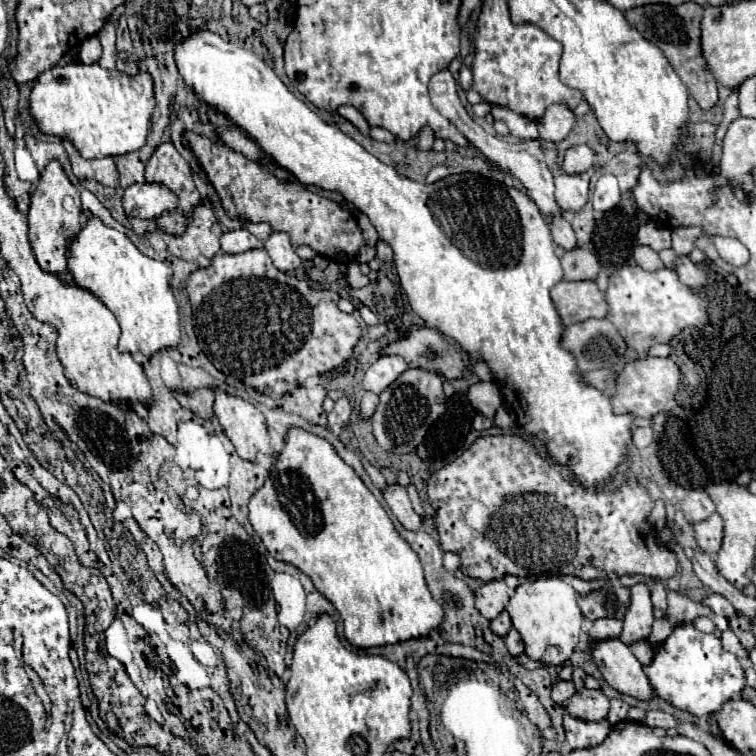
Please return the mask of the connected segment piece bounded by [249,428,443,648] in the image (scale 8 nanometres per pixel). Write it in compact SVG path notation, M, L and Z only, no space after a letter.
M289 428L287 430L287 438L285 438L285 448L273 456L273 468L265 480L265 484L251 496L249 500L249 522L253 526L253 530L257 532L257 536L263 540L267 552L281 560L281 562L289 562L293 566L297 566L301 572L305 572L315 588L327 598L331 600L331 604L337 608L337 612L341 614L343 618L343 624L345 624L345 638L357 646L357 648L371 648L371 646L383 646L383 644L395 644L395 642L403 642L403 640L409 640L409 638L419 638L419 636L427 636L431 630L439 628L441 620L443 620L443 612L441 612L441 606L429 596L429 588L425 584L425 578L423 578L423 568L421 568L421 562L419 562L419 556L411 550L411 546L399 536L399 532L395 530L391 518L387 516L385 508L377 502L377 498L369 492L369 488L361 482L361 478L355 474L355 470L345 464L341 460L341 456L337 454L335 446L329 444L325 438L321 436L315 436L303 428Z

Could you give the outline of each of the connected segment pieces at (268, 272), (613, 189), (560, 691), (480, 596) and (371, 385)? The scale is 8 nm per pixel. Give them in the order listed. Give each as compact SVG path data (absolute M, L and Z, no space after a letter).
M253 248L247 252L239 252L239 254L217 254L209 268L197 268L187 278L187 294L189 294L191 306L193 306L193 314L195 314L195 334L199 338L199 346L205 352L205 356L213 362L213 366L217 370L221 370L223 374L233 376L247 386L253 386L261 394L267 394L271 398L281 398L285 392L291 390L291 386L297 388L297 378L311 376L313 364L343 364L343 362L347 362L353 356L353 348L357 346L359 338L363 336L363 326L357 318L353 318L351 314L345 314L337 308L339 294L335 290L315 290L309 286L307 280L299 280L295 276L289 276L289 274L277 270L273 264L271 266L269 264L271 264L271 260L269 260L269 254L265 252L265 248Z
M603 174L593 192L593 208L599 212L607 212L615 208L621 200L621 192L617 186L617 178L613 174Z
M559 680L559 682L555 682L555 686L553 686L551 698L553 698L557 704L565 704L573 694L575 694L573 682L563 682L563 680Z
M491 580L475 592L475 608L489 620L495 620L509 602L509 588L503 580Z
M379 356L377 362L373 362L363 378L363 388L369 392L383 392L389 384L393 384L397 380L397 376L401 376L405 370L409 368L409 364L401 358L401 356Z

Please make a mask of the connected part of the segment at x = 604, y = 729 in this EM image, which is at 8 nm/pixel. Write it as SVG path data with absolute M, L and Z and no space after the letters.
M565 714L565 734L567 742L571 748L587 748L587 746L597 746L605 736L609 734L609 720L599 720L599 722L587 722L581 718L575 718L571 714Z

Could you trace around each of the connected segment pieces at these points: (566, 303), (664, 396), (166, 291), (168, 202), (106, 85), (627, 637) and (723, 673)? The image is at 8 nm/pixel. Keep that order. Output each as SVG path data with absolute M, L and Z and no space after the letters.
M563 280L551 288L551 300L565 326L587 318L605 318L607 314L605 294L597 288L595 280Z
M639 358L635 362L627 362L623 372L619 374L617 388L613 394L613 412L633 412L641 418L651 418L665 410L667 402L677 394L681 386L683 374L679 366L671 358Z
M97 216L89 218L67 244L67 264L73 280L89 288L119 320L121 352L149 358L161 348L179 344L179 312L169 286L173 272L165 262L141 254L127 234L105 226Z
M133 184L123 194L123 208L129 218L159 218L163 212L175 212L177 194L165 184Z
M67 64L67 66L53 66L51 70L43 72L35 80L35 88L29 98L31 114L37 120L41 132L61 136L73 140L81 156L89 158L105 158L105 156L119 156L133 150L139 150L151 132L151 118L157 106L153 80L149 72L137 72L135 76L127 76L119 70L105 70L99 64Z
M635 584L631 586L631 604L625 614L621 640L625 644L633 640L645 640L651 632L651 624L653 624L651 590L647 584Z
M693 622L675 626L671 636L661 646L657 646L653 660L643 666L643 672L647 674L657 698L693 716L709 716L719 712L721 706L745 686L739 658L723 650L721 638L717 634L699 632Z

